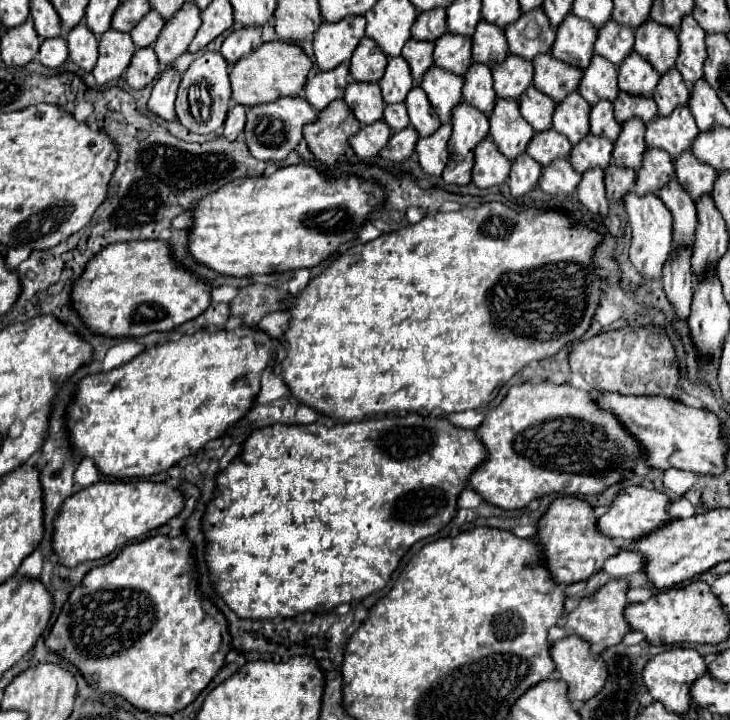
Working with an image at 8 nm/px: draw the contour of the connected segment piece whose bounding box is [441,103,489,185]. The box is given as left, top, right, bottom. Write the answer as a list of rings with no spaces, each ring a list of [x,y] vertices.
[[[461,103],[455,107],[455,111],[451,115],[451,123],[453,123],[453,135],[449,141],[449,163],[447,163],[447,171],[443,171],[441,177],[445,179],[445,183],[469,185],[471,183],[471,167],[475,165],[475,145],[479,145],[479,141],[489,137],[489,119],[475,107]]]

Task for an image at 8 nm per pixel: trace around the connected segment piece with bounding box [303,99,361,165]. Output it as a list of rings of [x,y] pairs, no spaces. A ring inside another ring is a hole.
[[[339,99],[323,109],[315,123],[305,125],[303,137],[309,145],[309,151],[321,163],[335,165],[345,155],[349,139],[353,137],[353,133],[359,133],[359,129],[359,119],[353,115],[347,103]]]

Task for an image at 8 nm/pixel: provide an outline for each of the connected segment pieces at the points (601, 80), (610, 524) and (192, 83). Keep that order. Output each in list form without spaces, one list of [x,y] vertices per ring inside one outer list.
[[[601,55],[591,59],[591,65],[583,71],[583,81],[579,85],[579,93],[585,97],[589,105],[599,103],[601,99],[615,101],[619,95],[617,87],[617,67],[605,61]]]
[[[635,485],[625,487],[615,495],[615,499],[609,505],[609,511],[597,519],[597,529],[605,537],[611,537],[615,546],[629,550],[629,545],[633,543],[633,539],[639,539],[645,533],[651,533],[653,529],[657,529],[659,525],[669,521],[669,515],[665,511],[667,503],[669,503],[669,497],[663,491],[635,487]]]
[[[203,53],[197,57],[191,67],[185,71],[183,81],[179,85],[175,111],[179,121],[197,135],[209,135],[215,133],[219,127],[223,127],[223,121],[227,117],[227,107],[231,99],[231,85],[229,85],[229,65],[221,57],[221,53]]]

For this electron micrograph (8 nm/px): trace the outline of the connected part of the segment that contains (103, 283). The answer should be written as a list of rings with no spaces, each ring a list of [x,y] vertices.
[[[131,241],[111,243],[87,263],[83,277],[75,281],[71,291],[71,307],[77,311],[85,327],[103,337],[143,337],[153,331],[171,331],[181,323],[201,315],[211,303],[211,287],[177,267],[169,255],[165,241]]]

